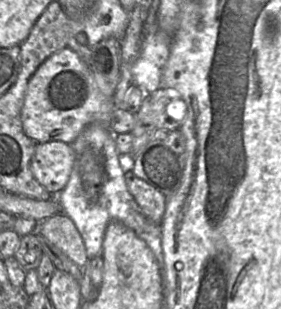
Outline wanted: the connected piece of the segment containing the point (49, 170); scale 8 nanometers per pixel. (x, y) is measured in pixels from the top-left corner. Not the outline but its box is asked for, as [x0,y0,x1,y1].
[30,142,74,197]

